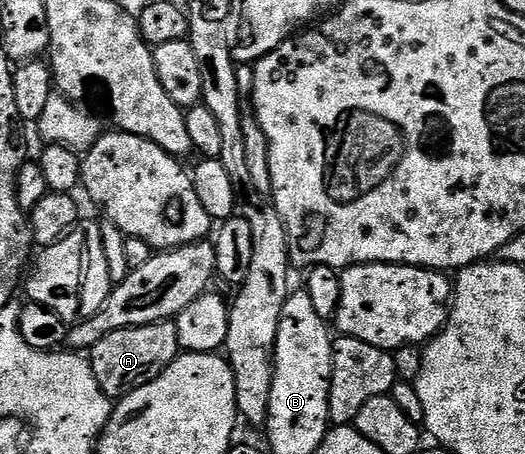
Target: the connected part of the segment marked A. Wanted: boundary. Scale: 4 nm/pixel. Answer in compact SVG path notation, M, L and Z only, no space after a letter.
M164 321L117 329L101 337L101 341L91 347L89 362L93 377L97 377L97 385L101 385L108 399L118 401L133 393L133 389L141 389L141 385L156 379L180 351L177 325L174 321Z

